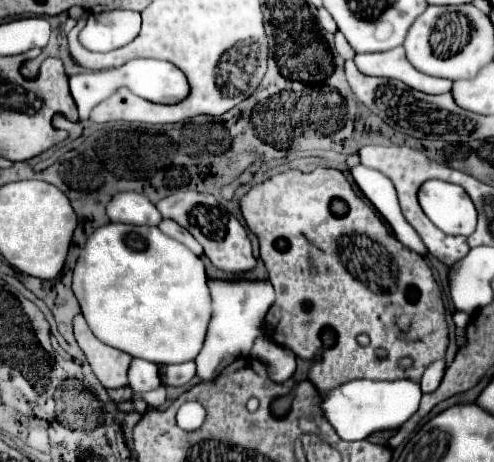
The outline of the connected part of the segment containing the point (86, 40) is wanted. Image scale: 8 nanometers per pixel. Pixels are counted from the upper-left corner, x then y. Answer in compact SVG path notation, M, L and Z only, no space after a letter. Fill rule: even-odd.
M108 11L108 13L92 13L88 17L86 27L80 31L78 41L84 49L106 53L118 47L128 45L140 33L140 13L136 11Z

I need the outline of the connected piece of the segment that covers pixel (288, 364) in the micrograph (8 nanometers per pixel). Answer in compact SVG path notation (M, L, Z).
M256 339L250 354L266 363L268 377L276 383L284 383L296 371L296 355L286 347L272 345L272 343L262 343L260 345L260 339Z

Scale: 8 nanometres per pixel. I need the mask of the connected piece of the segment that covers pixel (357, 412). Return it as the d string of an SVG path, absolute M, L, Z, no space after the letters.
M358 379L332 389L326 397L322 395L322 409L330 425L336 429L340 439L344 441L360 441L366 439L374 431L388 431L402 427L420 405L420 385L408 379L400 381L368 381Z

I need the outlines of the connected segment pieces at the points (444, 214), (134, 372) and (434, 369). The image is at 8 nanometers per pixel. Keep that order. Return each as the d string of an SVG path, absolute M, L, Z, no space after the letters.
M430 179L420 187L418 201L428 219L438 227L446 227L446 233L464 237L474 233L476 209L462 187Z
M132 359L128 369L128 387L130 389L156 389L160 387L158 367L144 359Z
M444 359L430 363L430 365L426 367L424 375L422 375L422 381L420 381L420 385L422 385L422 391L424 391L424 393L436 391L436 389L438 389L438 385L442 383L444 371L446 371L446 363L444 363Z

